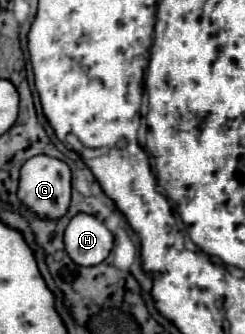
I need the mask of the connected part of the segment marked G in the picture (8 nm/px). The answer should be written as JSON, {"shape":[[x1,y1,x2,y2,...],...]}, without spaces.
{"shape":[[39,154,35,158,29,158,21,168,21,180,19,180,19,198,27,208,41,214,43,218,61,218,71,200,71,170,65,162]]}

